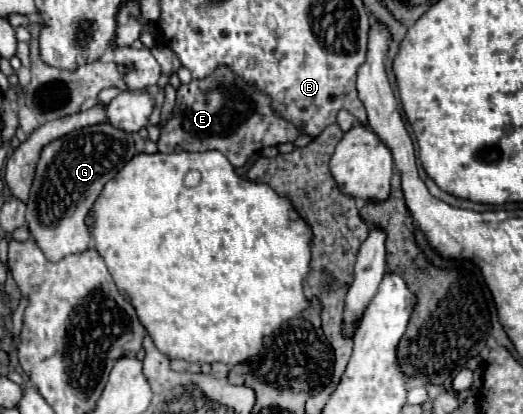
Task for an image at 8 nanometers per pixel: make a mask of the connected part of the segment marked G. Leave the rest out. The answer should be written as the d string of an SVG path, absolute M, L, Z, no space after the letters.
M109 123L77 129L41 149L27 201L25 227L49 261L57 263L67 255L77 255L91 247L91 229L85 225L91 205L103 191L105 183L113 179L133 155L133 137Z

